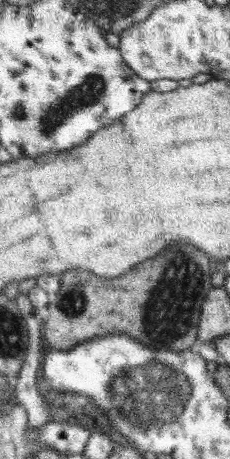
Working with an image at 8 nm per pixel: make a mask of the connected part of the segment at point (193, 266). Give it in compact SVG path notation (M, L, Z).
M178 243L178 245L170 245L170 249L164 249L162 253L158 253L158 257L142 261L128 273L109 280L103 277L94 277L90 271L68 269L60 279L62 289L58 291L56 301L54 303L50 301L47 306L45 324L42 326L43 339L46 339L48 347L54 347L54 350L67 350L72 348L72 345L88 341L98 335L126 333L126 335L134 337L136 341L140 341L142 345L154 347L155 350L177 352L190 349L197 338L202 305L206 295L213 288L211 262L212 259L202 255L198 249Z

